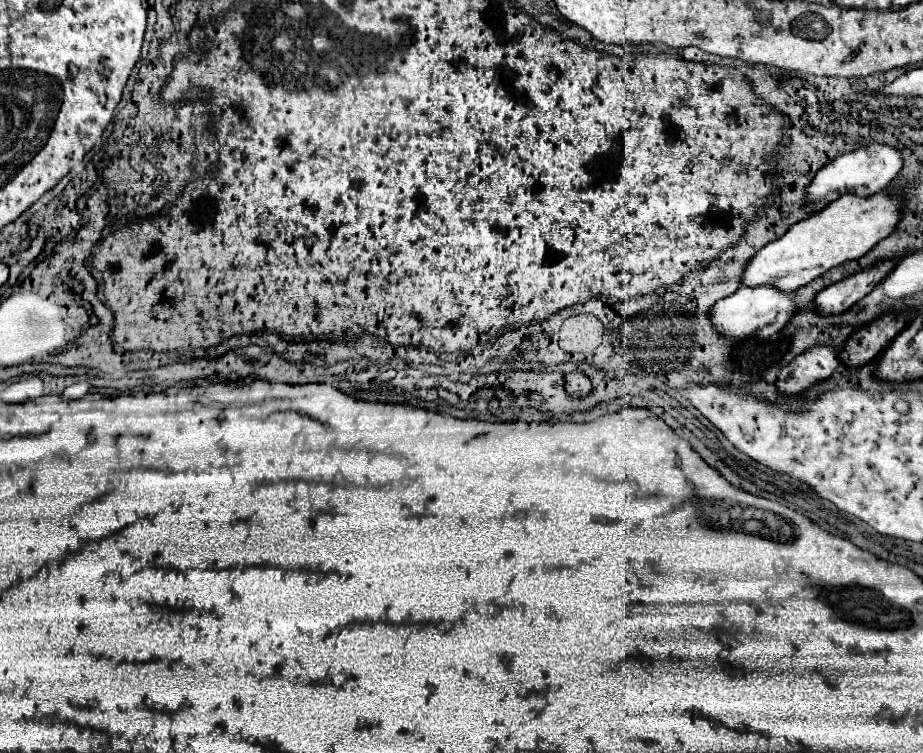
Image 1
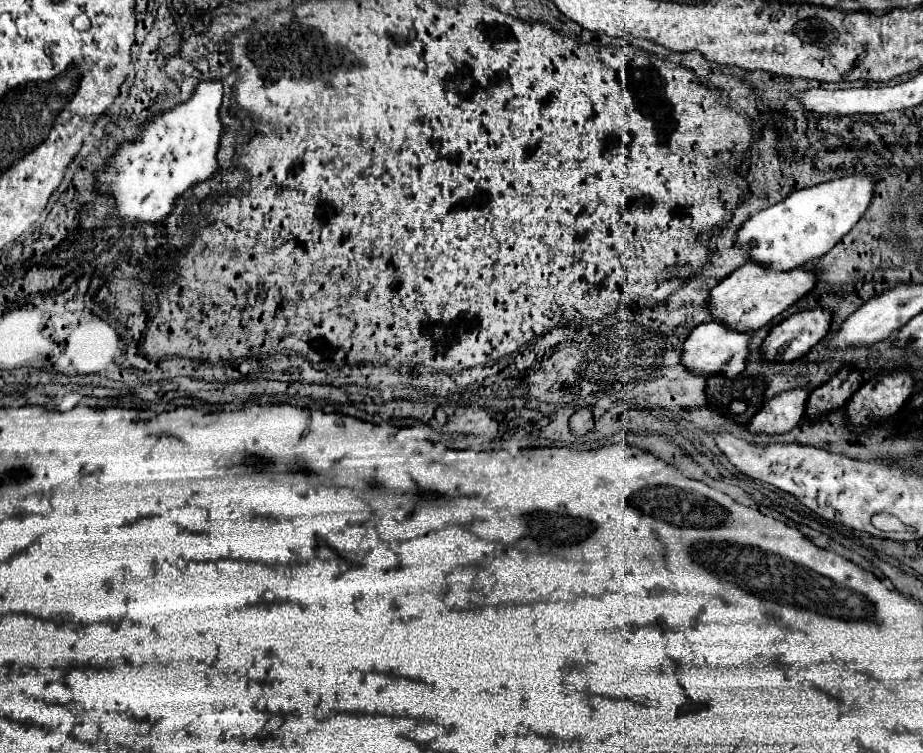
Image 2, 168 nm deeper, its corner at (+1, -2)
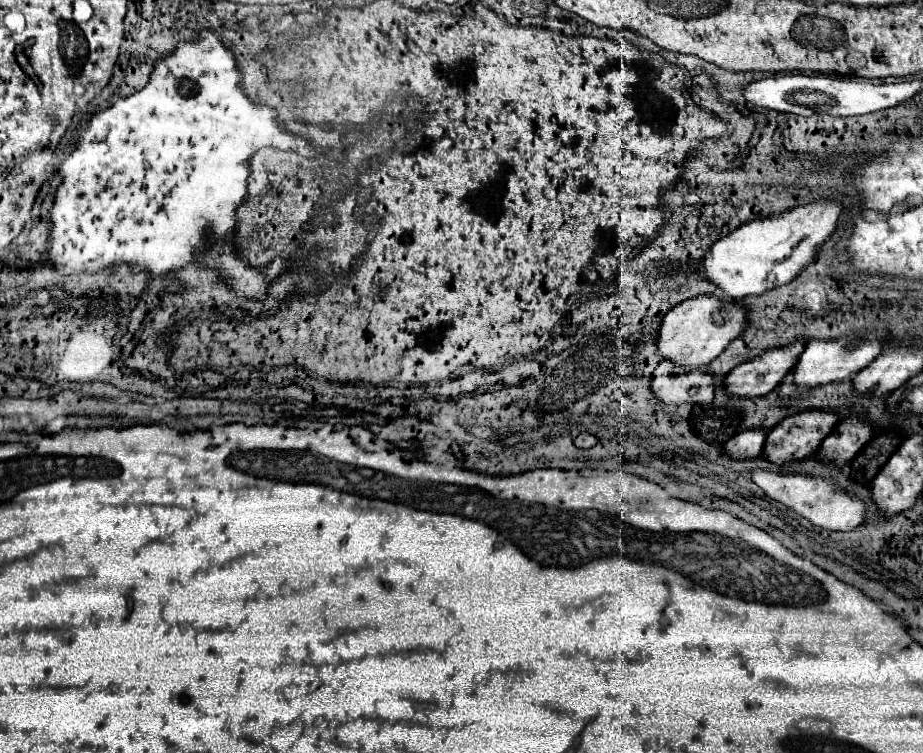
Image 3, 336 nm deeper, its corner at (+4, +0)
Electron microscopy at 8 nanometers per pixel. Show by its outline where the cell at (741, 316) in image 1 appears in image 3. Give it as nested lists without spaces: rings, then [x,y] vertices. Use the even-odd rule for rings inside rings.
[[[660,363],[650,381],[650,391],[664,405],[700,405],[706,407],[714,397],[714,375],[706,373],[706,367],[692,369],[690,373],[672,375],[676,367],[672,363]]]

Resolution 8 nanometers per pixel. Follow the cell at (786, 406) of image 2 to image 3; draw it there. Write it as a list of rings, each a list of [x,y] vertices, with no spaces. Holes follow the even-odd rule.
[[[744,431],[724,443],[722,453],[732,459],[754,459],[762,453],[762,445],[766,439],[766,431]]]

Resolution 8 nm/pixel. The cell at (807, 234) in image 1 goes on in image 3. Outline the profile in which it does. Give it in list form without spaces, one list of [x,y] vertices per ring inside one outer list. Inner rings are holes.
[[[694,297],[688,299],[666,313],[660,323],[656,347],[660,359],[674,363],[678,369],[674,373],[684,373],[692,367],[708,365],[716,359],[730,341],[734,341],[746,327],[746,307],[720,297]]]

